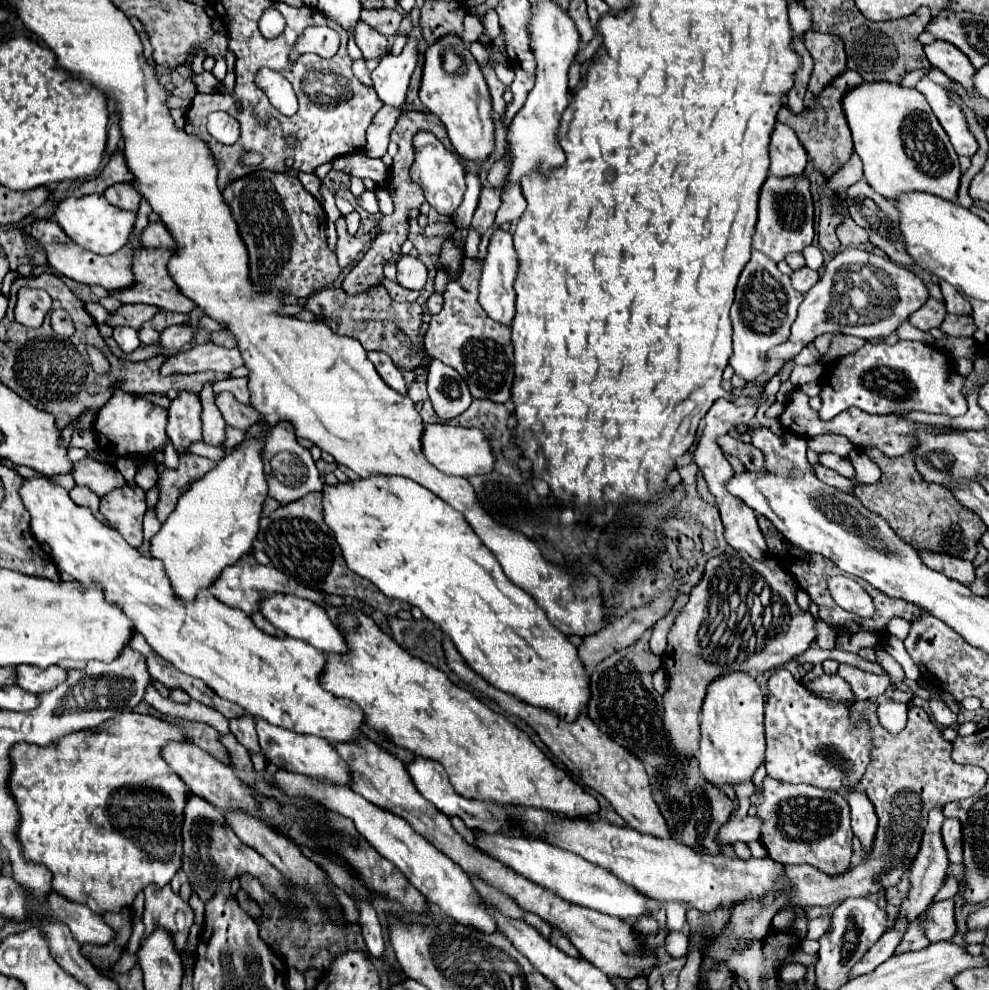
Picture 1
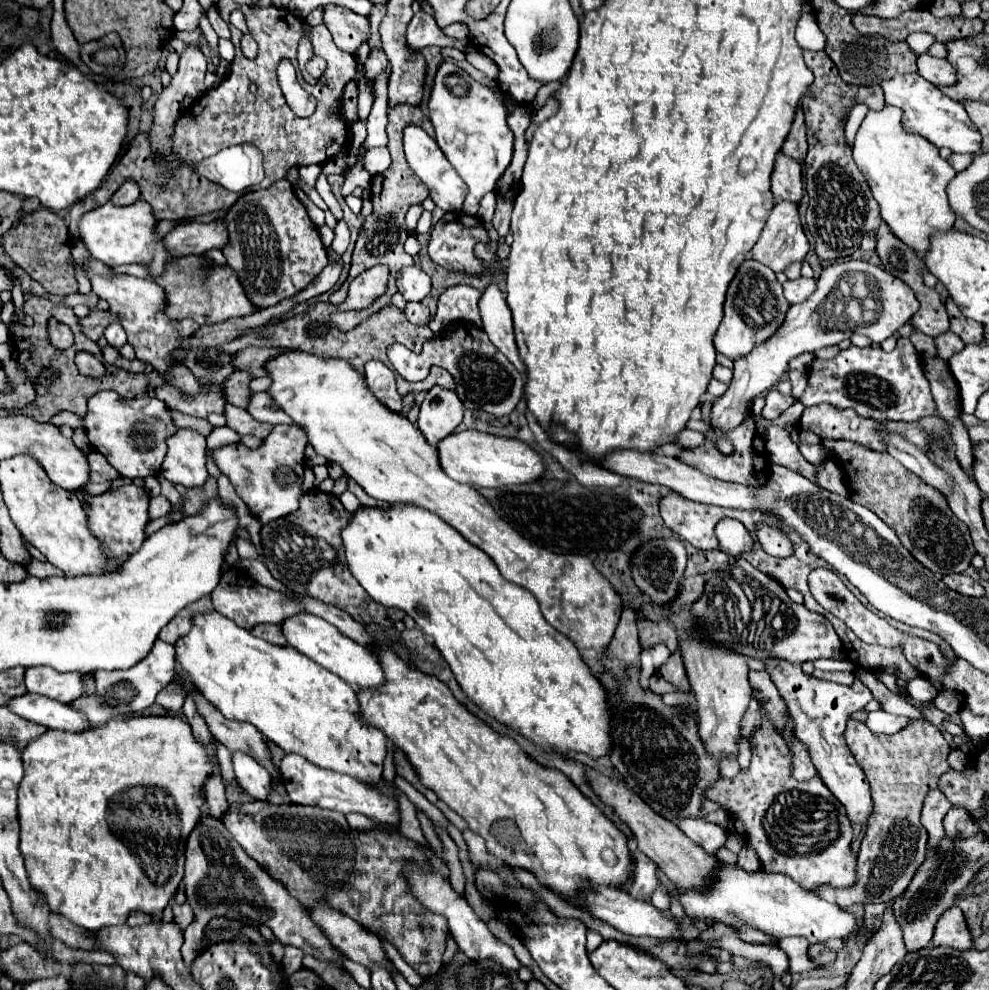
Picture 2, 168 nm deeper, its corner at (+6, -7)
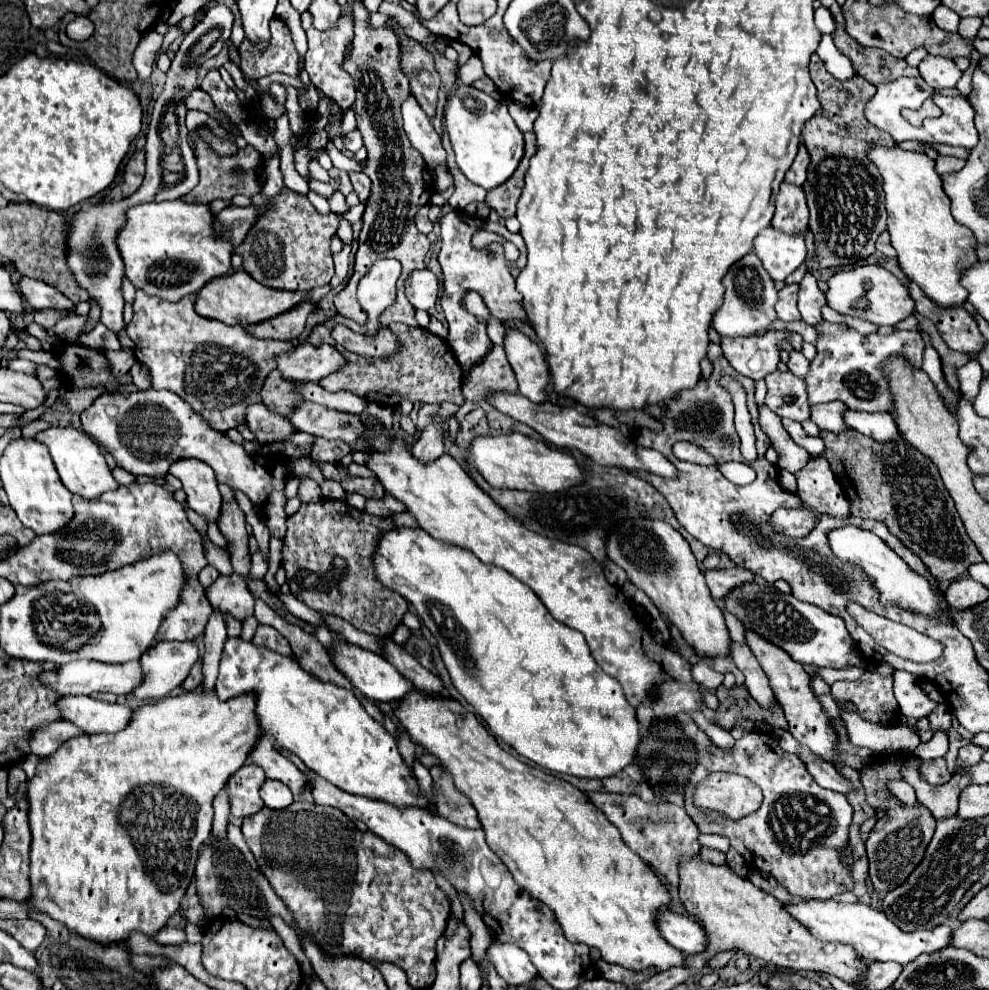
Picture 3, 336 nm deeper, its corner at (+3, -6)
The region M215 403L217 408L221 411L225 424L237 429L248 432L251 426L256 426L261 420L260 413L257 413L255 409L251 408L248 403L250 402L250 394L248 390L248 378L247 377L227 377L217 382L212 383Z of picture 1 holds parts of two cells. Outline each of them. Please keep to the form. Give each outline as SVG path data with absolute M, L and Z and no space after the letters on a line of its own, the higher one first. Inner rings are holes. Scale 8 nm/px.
M227 377L217 382L212 383L214 395L218 393L229 392L240 403L248 404L250 402L250 394L248 390L248 378L247 377Z
M229 392L218 393L214 401L227 426L248 432L251 426L256 426L261 420L260 413L248 404L237 401L236 397Z

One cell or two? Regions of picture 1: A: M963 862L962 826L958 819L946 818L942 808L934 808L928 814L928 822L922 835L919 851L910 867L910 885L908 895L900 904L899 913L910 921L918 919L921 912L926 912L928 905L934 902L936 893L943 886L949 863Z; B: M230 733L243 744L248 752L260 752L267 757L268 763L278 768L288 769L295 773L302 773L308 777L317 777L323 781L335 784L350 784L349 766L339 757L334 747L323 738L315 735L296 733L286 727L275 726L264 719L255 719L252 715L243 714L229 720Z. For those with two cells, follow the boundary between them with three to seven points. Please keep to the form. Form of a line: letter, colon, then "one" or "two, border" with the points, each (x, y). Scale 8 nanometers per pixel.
A: two, border (945, 817), (941, 826), (941, 840), (950, 862)
B: two, border (256, 720), (254, 722), (254, 729), (260, 751)

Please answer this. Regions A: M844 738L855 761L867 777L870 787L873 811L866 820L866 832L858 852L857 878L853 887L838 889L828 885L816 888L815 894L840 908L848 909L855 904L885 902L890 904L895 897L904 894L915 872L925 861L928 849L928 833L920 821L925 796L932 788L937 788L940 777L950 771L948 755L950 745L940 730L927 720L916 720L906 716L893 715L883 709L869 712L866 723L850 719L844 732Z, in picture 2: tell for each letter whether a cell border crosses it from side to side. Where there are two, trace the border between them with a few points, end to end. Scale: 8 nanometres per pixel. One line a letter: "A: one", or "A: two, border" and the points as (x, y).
A: two, border (911, 722), (892, 734), (876, 733), (866, 723)

